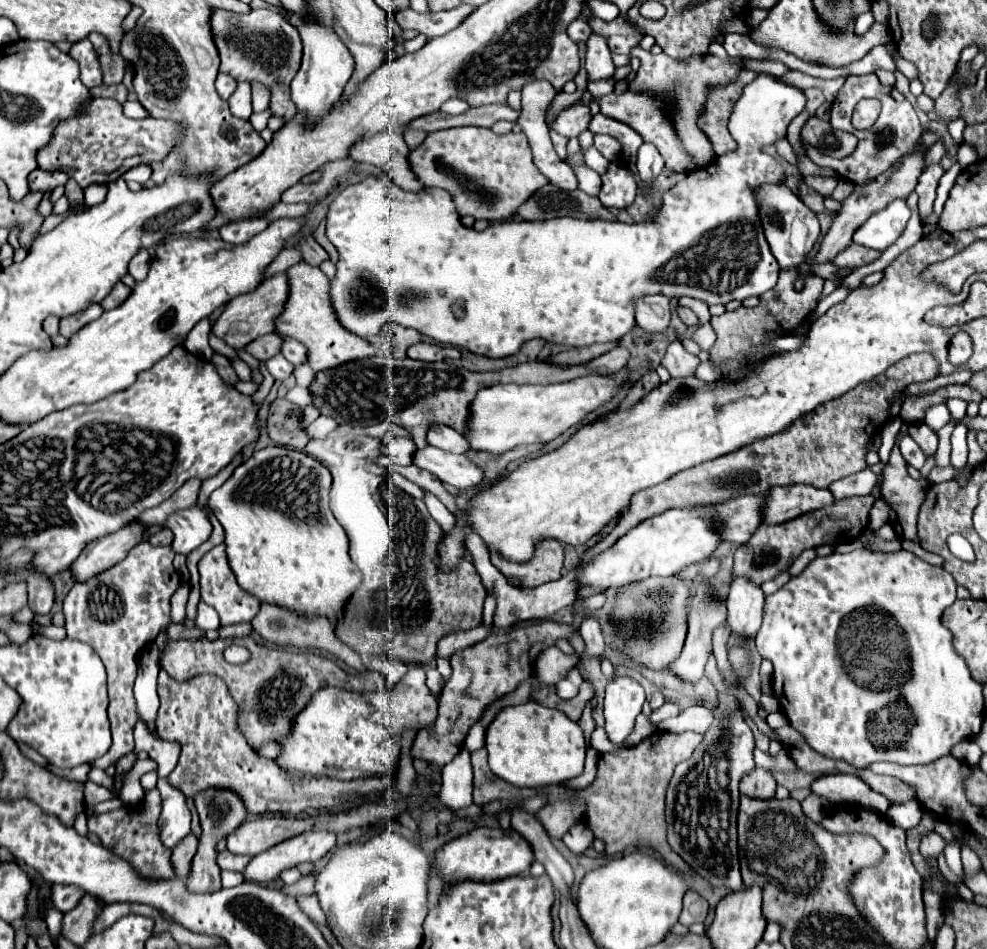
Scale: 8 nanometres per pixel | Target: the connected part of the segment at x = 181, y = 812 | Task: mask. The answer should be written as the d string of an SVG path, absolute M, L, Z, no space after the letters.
M158 779L158 789L162 793L162 813L158 821L160 837L166 847L174 849L190 831L190 809L186 805L186 795L168 779Z

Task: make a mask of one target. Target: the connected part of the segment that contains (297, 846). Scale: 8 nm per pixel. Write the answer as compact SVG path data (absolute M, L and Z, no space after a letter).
M327 831L302 833L300 837L292 837L252 857L248 867L242 871L242 877L244 881L256 881L256 883L276 881L282 871L296 867L300 863L314 863L325 856L336 844L334 833Z

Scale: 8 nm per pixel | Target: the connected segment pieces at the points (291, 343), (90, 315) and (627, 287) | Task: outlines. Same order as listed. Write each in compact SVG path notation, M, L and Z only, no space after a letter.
M282 335L282 349L280 349L280 353L292 363L292 365L298 365L298 363L302 363L302 361L306 361L306 349L304 349L304 345L300 345L300 341L296 341L296 339L292 339L292 337L284 337Z
M96 303L96 305L90 305L88 309L84 309L80 313L74 313L72 317L64 317L60 321L60 335L64 335L64 337L76 335L82 327L86 327L88 323L92 323L94 319L98 319L102 313L104 313L104 309Z
M758 75L750 85L744 87L742 97L738 99L738 105L734 107L734 111L730 115L728 129L730 129L730 135L734 135L734 141L738 143L738 147L730 153L716 157L710 165L690 171L684 181L676 183L672 189L668 189L664 193L660 209L656 209L642 223L632 223L632 225L620 223L620 221L588 221L588 219L574 219L574 217L560 217L560 219L546 219L546 221L496 221L496 223L490 223L484 231L476 231L474 227L462 225L460 215L456 213L454 199L446 189L424 187L422 191L412 193L412 191L404 191L404 189L396 187L386 175L370 175L364 181L350 183L330 203L328 223L326 223L326 235L332 241L332 245L338 249L336 275L330 279L330 299L332 299L332 307L336 311L336 317L344 329L348 329L350 333L364 337L364 339L380 335L384 325L394 321L402 327L416 329L422 335L428 335L438 343L464 347L472 353L496 359L496 357L508 357L508 355L518 353L526 341L536 339L536 337L540 337L548 343L558 343L558 345L568 345L568 347L586 347L592 343L618 341L626 333L630 333L636 325L636 319L634 319L636 301L646 297L646 295L654 295L654 293L660 293L660 295L666 295L672 299L694 297L694 299L706 301L708 305L714 305L714 303L726 305L732 299L744 301L746 297L762 295L768 289L772 289L772 285L776 285L780 267L776 265L776 259L772 257L770 247L768 247L766 237L764 237L764 229L762 229L760 215L758 215L760 207L758 207L758 199L756 199L756 189L760 185L766 185L766 183L780 185L786 179L782 163L776 161L772 155L764 155L762 147L776 143L778 139L786 137L786 129L790 123L786 123L784 119L778 119L778 113L782 113L782 117L792 121L796 115L800 115L804 111L804 105L806 105L804 91L790 87L790 85L784 85L780 81L774 81L768 75Z

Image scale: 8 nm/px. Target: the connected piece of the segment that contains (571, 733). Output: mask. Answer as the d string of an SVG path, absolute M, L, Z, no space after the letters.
M528 701L524 705L506 707L502 709L496 719L486 729L486 749L488 749L488 763L490 769L504 781L516 787L546 787L566 783L578 777L584 771L584 757L586 757L586 739L580 725L568 719L558 709L548 709L536 701Z

